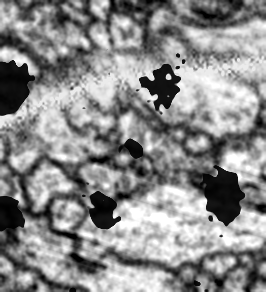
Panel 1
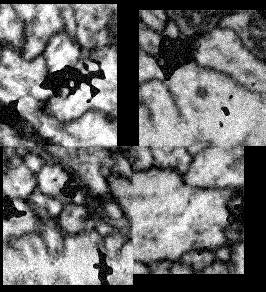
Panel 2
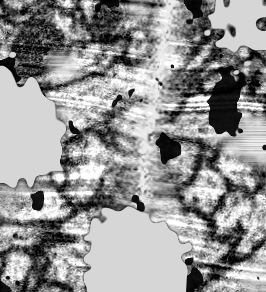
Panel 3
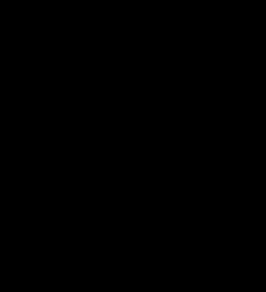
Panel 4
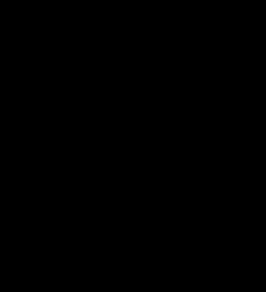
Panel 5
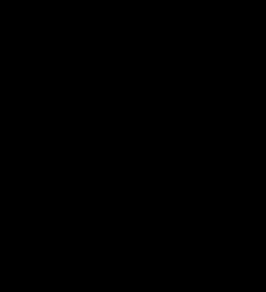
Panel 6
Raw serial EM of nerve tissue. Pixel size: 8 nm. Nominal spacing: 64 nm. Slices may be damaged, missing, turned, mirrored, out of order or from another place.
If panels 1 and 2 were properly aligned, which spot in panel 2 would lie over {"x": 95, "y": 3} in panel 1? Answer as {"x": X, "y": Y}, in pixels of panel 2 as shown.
{"x": 156, "y": 20}

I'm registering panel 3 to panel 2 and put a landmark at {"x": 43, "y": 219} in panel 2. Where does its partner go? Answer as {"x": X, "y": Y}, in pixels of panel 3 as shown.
{"x": 256, "y": 81}

